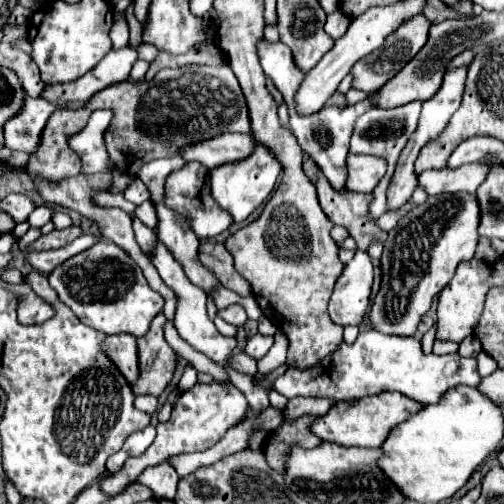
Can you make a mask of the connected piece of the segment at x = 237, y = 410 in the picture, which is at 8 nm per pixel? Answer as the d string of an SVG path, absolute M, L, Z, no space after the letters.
M197 382L193 388L185 390L177 404L173 406L171 418L165 424L157 424L157 438L155 442L145 450L145 454L141 456L141 460L127 460L125 466L113 474L111 478L101 482L101 488L109 494L117 494L121 492L129 482L135 482L137 476L143 472L143 468L147 466L155 466L165 462L169 456L181 454L181 452L203 452L211 446L215 446L229 428L237 426L245 414L249 412L249 402L245 400L245 394L239 388L233 388L231 384L225 382Z

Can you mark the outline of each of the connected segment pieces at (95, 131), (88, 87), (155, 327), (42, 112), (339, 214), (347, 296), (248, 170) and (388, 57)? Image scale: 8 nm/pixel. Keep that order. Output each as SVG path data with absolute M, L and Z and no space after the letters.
M95 110L91 112L87 124L77 134L69 136L69 146L81 158L81 174L93 176L97 172L109 172L113 168L107 148L105 148L105 132L113 120L111 110Z
M135 48L111 50L97 64L97 68L89 70L85 76L81 76L75 82L49 86L43 92L43 98L47 98L49 102L53 102L57 106L65 106L67 102L73 102L73 100L89 100L93 94L101 92L103 88L127 80L135 60L137 60Z
M159 314L145 336L137 338L139 356L139 378L131 384L133 394L159 396L169 384L175 368L175 352L163 338L165 316Z
M27 97L25 106L21 110L19 116L11 118L5 124L5 144L11 150L21 150L27 154L37 152L39 144L41 144L41 132L49 120L49 116L57 110L58 107L49 104L47 100L33 100Z
M309 156L303 158L303 170L317 188L317 196L325 216L333 224L345 226L357 240L359 250L367 250L369 242L381 236L381 230L375 226L375 222L367 220L367 206L371 202L371 194L355 194L347 190L341 194L333 190L329 180L321 176L321 168L317 168L317 164L309 160Z
M355 254L353 260L345 264L329 302L329 316L335 324L357 326L363 320L369 308L371 282L373 266L369 254Z
M255 140L253 156L247 156L237 164L225 164L211 170L211 196L219 202L221 208L233 214L235 222L243 222L269 196L279 174L281 162L269 152L269 148L265 148L261 142Z
M421 14L421 16L413 16L413 20L405 20L405 24L401 24L401 28L397 28L397 32L391 32L385 38L385 44L381 48L377 48L377 52L371 52L369 56L361 58L353 68L351 68L351 76L353 76L353 88L363 90L363 92L375 92L379 90L389 78L393 78L417 52L421 46L425 46L427 36L429 36L429 26L431 22Z

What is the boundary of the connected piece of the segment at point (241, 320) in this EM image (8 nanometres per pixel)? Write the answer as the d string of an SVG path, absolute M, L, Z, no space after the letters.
M233 304L225 310L217 310L217 316L221 316L227 324L233 324L233 326L243 326L247 322L247 314L239 304Z

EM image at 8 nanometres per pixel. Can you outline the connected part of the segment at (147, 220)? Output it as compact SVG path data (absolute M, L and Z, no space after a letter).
M147 200L143 206L139 206L139 208L135 208L135 216L143 222L143 224L147 224L149 228L155 228L153 224L155 224L155 214L153 214L155 210L153 210L153 202L151 200Z

